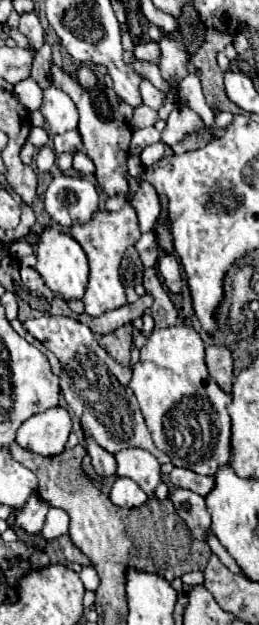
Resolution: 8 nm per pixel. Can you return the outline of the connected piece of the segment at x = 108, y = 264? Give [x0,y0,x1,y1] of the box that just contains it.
[68,205,140,317]

